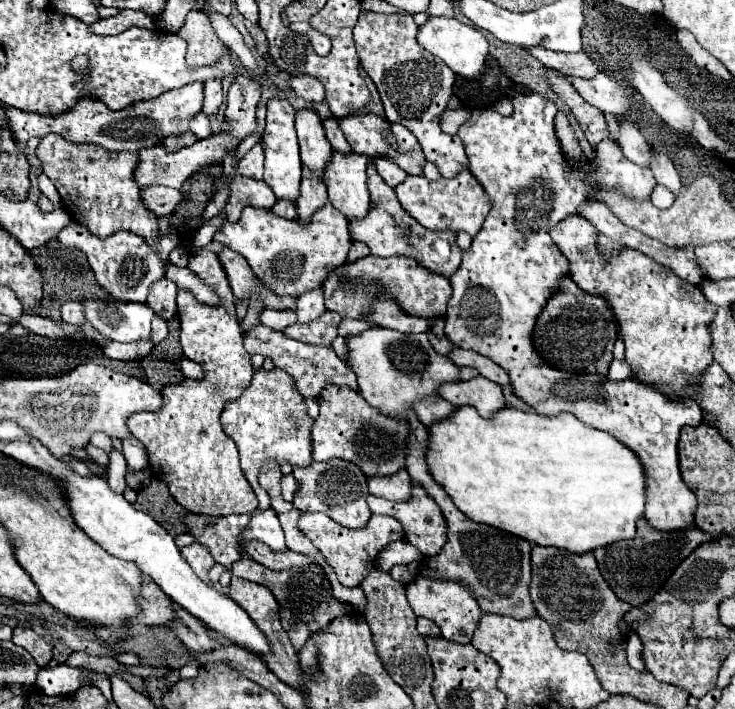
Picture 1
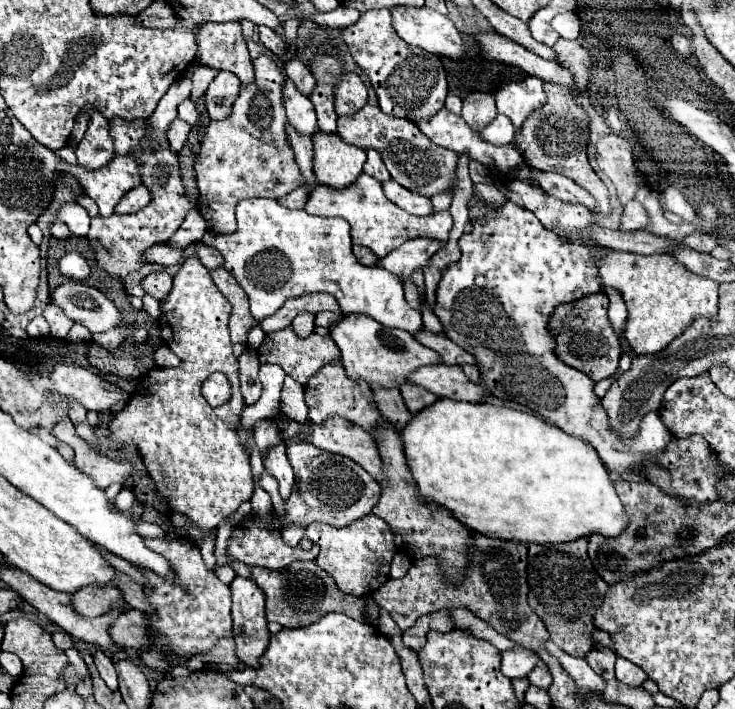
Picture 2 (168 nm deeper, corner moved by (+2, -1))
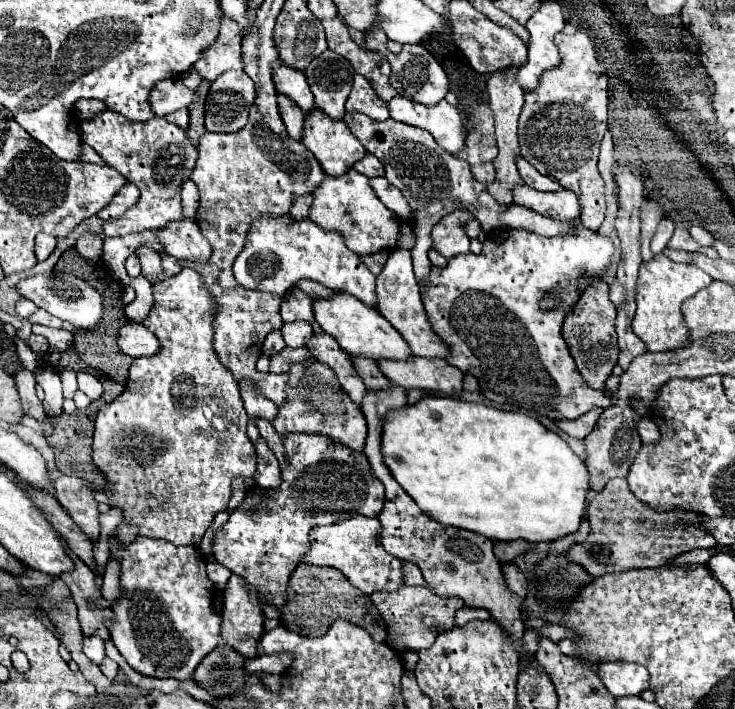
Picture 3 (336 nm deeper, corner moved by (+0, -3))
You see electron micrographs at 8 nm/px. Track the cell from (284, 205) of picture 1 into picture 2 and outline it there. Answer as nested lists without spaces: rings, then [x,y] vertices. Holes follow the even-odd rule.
[[[298,187],[298,189],[290,191],[288,195],[280,197],[278,203],[284,205],[284,207],[288,207],[288,209],[304,209],[306,199],[308,199],[308,191],[304,187]]]

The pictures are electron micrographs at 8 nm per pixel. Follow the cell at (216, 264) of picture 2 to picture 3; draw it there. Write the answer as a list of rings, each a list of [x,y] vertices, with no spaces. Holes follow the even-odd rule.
[[[180,219],[164,227],[164,231],[152,231],[158,243],[166,249],[168,255],[176,259],[188,259],[196,263],[206,263],[212,247],[200,233],[196,221]]]

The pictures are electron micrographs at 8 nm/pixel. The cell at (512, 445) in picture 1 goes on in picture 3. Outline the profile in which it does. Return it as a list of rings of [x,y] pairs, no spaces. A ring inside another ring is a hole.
[[[438,395],[422,397],[414,405],[400,407],[400,411],[388,411],[388,419],[384,419],[384,427],[382,427],[382,457],[392,477],[416,501],[416,505],[420,505],[420,509],[428,513],[428,517],[436,519],[442,525],[480,533],[488,539],[498,539],[498,541],[526,539],[530,543],[554,541],[562,535],[574,533],[580,527],[580,519],[586,515],[586,495],[590,493],[590,487],[588,487],[588,469],[584,461],[580,461],[580,457],[568,447],[568,443],[560,435],[548,431],[542,423],[538,423],[534,417],[528,417],[524,413],[500,411],[494,407],[486,407],[484,403],[466,403],[454,397],[438,397]]]

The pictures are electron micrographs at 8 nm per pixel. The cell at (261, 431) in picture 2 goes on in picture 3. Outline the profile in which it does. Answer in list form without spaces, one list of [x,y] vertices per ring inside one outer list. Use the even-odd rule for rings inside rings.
[[[244,381],[242,387],[240,387],[248,415],[250,415],[250,417],[264,417],[264,419],[272,421],[274,415],[276,415],[276,405],[274,405],[270,399],[266,399],[264,395],[258,395],[258,393],[254,393],[254,391],[250,391],[250,389],[252,389],[252,387],[248,387],[246,381]]]

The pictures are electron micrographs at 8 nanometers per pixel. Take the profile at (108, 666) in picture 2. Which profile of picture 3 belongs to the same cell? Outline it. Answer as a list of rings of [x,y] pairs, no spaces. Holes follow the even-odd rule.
[[[84,637],[82,641],[84,641],[82,649],[84,649],[88,659],[92,659],[94,663],[100,663],[106,657],[106,653],[104,653],[104,641],[100,637]]]

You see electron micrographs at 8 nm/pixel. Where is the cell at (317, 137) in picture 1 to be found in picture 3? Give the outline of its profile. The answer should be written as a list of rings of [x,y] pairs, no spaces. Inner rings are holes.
[[[276,59],[276,63],[272,65],[272,77],[274,77],[274,85],[280,93],[284,93],[286,97],[290,97],[294,103],[298,103],[298,107],[308,113],[314,109],[314,99],[312,99],[312,91],[306,83],[306,75],[302,71],[296,71],[294,67],[288,67],[286,63],[280,63]]]

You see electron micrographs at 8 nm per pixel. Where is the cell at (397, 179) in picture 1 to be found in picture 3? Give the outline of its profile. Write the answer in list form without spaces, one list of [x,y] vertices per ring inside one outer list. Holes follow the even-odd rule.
[[[366,153],[360,161],[354,163],[354,167],[356,167],[358,173],[362,173],[362,175],[366,175],[366,177],[382,177],[382,175],[384,175],[382,163],[380,163],[372,153]]]

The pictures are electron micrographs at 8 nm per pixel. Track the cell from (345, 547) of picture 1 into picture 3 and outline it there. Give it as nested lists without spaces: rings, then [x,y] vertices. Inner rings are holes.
[[[352,517],[334,525],[314,527],[310,531],[310,549],[304,553],[304,563],[334,567],[342,571],[348,581],[358,587],[364,595],[372,595],[376,591],[398,591],[404,585],[402,579],[402,561],[384,551],[380,543],[380,521],[370,517]]]

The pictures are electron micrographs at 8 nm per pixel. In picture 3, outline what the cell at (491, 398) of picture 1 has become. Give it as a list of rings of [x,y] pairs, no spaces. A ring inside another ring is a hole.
[[[414,357],[404,361],[380,361],[382,375],[404,389],[424,389],[440,395],[458,395],[462,391],[462,373],[444,359]]]

